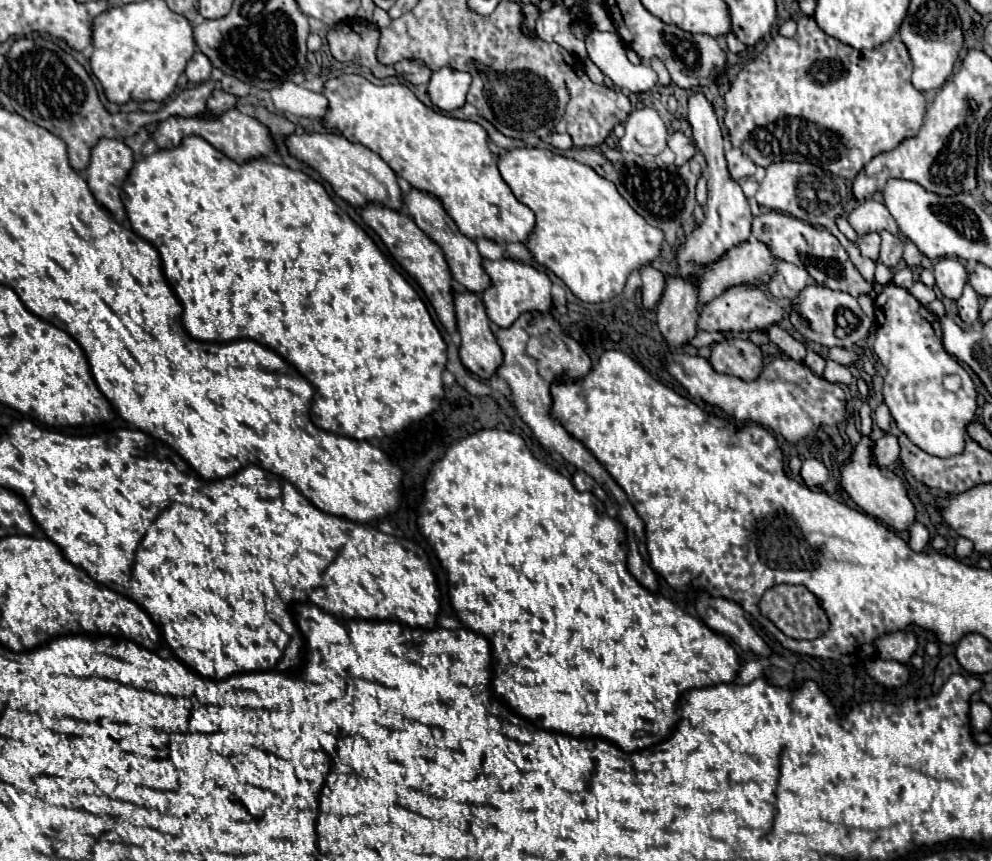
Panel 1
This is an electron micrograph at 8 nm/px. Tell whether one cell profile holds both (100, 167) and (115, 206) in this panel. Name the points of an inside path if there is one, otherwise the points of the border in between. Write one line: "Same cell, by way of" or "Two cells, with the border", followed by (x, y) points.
Same cell, by way of (94, 182)

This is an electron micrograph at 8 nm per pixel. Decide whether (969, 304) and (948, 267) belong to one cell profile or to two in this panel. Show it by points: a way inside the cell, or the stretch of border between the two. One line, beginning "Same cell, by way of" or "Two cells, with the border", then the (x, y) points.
Two cells, with the border (955, 302), (962, 296), (963, 288), (965, 287), (966, 281), (968, 279)

